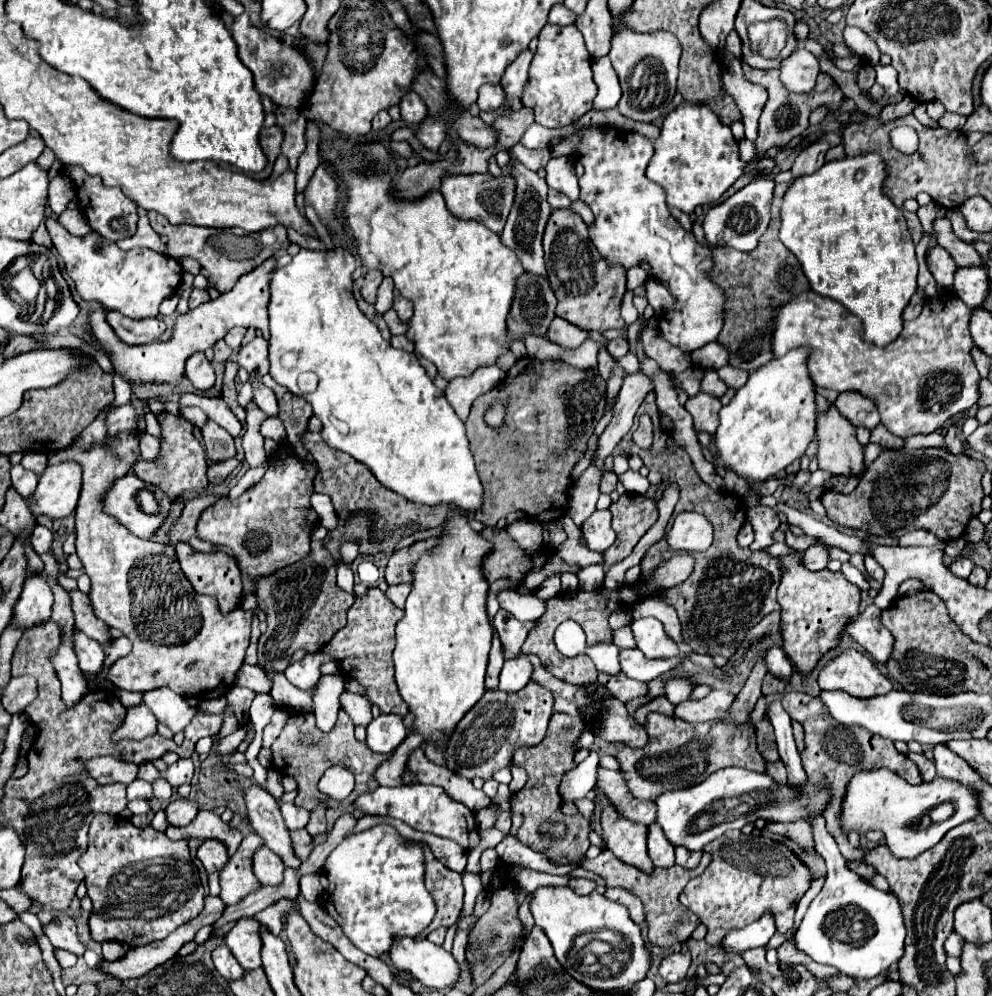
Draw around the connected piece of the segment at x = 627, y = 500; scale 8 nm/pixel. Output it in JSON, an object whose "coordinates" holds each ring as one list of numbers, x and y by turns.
{"coordinates":[[627,492,619,496,619,500,609,506,609,510,613,514,613,530,617,534,617,540,603,552,606,570,628,557,633,546,657,520,655,502,641,494]]}

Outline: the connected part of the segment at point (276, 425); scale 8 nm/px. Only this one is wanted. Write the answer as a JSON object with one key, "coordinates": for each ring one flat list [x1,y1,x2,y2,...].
{"coordinates":[[278,417,267,418,267,420,261,424,261,434,264,438,271,438,278,444,287,441,285,427]]}

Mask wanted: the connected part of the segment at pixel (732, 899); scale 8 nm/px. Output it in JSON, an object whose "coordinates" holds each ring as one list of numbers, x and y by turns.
{"coordinates":[[739,830,727,832,725,836,713,840,705,846,705,850,713,856,711,864,701,876,693,878,685,886,679,900,699,916,701,924,707,926,705,940,711,946,721,944,721,936,725,936,727,930,741,928,761,918,767,910,775,918,777,934,793,928,797,902,813,882,811,870,799,860,799,856,795,856,781,842,767,836,745,836]]}

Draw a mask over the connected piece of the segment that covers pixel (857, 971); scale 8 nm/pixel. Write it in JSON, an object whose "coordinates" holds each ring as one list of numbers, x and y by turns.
{"coordinates":[[813,814,809,818,815,848,827,862,827,878,821,892,809,904,801,926,795,934,795,944,819,964,829,964,851,978,875,978,905,954,905,924,897,894,883,892,847,868,835,838,825,828,825,818]]}

